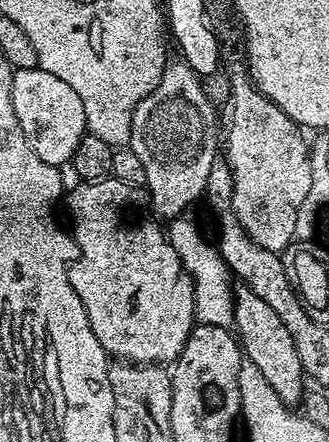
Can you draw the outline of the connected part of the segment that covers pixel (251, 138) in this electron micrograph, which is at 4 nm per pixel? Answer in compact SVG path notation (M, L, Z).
M243 75L231 79L231 128L225 131L225 163L235 182L237 214L241 225L291 223L291 211L302 212L303 202L313 195L309 143L303 140L304 128L249 85L248 76Z

